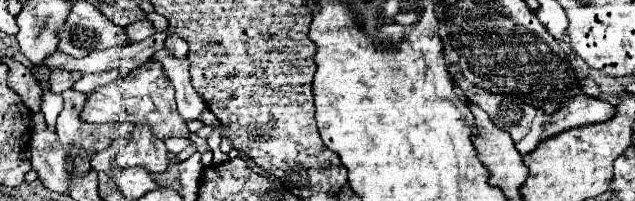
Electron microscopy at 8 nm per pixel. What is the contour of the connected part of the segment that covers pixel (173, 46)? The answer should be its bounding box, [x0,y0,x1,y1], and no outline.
[166,33,188,59]

